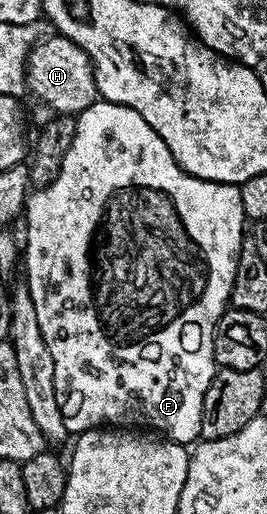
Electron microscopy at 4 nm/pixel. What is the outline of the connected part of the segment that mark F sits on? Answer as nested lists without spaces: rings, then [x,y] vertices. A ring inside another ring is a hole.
[[[100,98],[76,116],[74,142],[70,150],[66,150],[58,178],[54,178],[54,182],[45,188],[36,188],[29,195],[22,220],[28,223],[24,228],[25,248],[22,248],[22,264],[24,260],[24,272],[28,275],[28,293],[34,302],[34,311],[38,313],[42,338],[46,338],[46,350],[50,350],[50,358],[54,358],[54,390],[68,433],[79,434],[92,428],[123,426],[128,430],[151,430],[185,446],[199,441],[202,402],[206,398],[212,375],[218,370],[212,335],[216,332],[216,323],[221,314],[229,307],[236,259],[246,235],[246,217],[239,187],[210,182],[184,172],[180,163],[170,154],[166,142],[162,142],[160,135],[149,126],[146,118],[142,118],[142,114],[138,114],[138,110]]]

